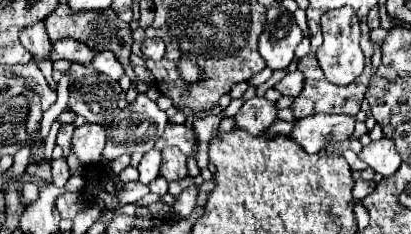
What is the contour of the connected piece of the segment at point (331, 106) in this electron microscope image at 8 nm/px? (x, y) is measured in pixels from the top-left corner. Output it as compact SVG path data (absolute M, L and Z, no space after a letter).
M313 52L299 60L299 70L303 72L305 82L303 82L301 94L291 104L291 110L293 110L295 118L313 116L313 114L319 114L319 112L325 112L325 114L351 114L351 116L355 116L359 112L363 96L365 96L365 90L367 90L367 84L369 84L369 78L357 78L353 84L349 84L345 88L335 86L329 80L325 80L323 74L319 72L319 66L317 66L317 60L315 60Z

